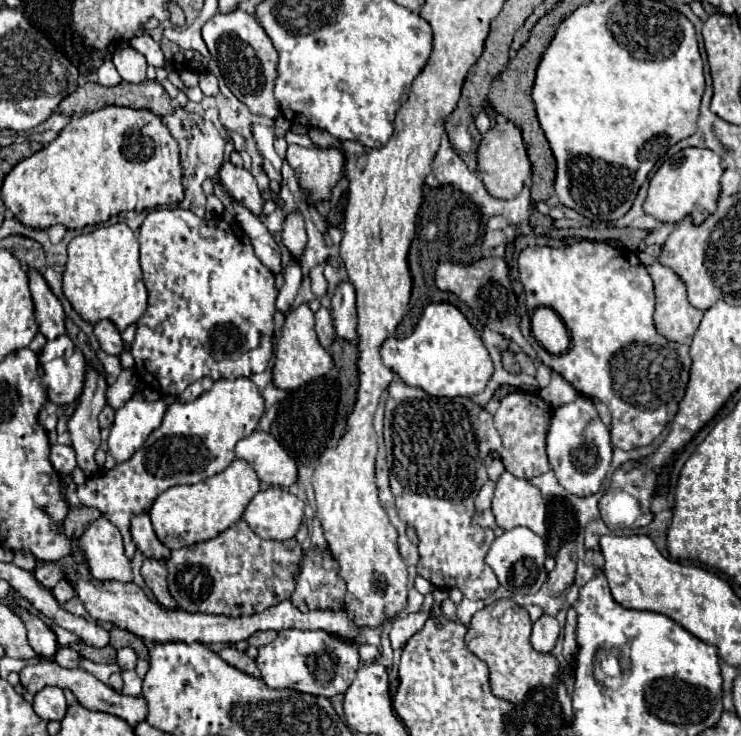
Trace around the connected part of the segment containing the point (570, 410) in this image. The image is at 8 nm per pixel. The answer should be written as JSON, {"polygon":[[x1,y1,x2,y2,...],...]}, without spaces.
{"polygon":[[579,396,575,402,557,406,547,430,547,456,563,488,575,496,595,494,611,464,611,432,601,422,591,398]]}

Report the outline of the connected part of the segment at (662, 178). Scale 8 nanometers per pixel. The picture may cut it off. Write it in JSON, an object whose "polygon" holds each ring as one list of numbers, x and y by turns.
{"polygon":[[685,148,663,162,657,174,649,182,649,194,643,204,645,214,653,216,659,222,679,222,691,216,693,224,701,224,717,208,721,194,719,180,723,176,721,158,709,148]]}

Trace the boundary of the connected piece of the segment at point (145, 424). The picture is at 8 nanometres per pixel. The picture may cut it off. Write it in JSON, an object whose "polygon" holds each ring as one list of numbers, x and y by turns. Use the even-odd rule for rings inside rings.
{"polygon":[[127,400,125,406,115,414,115,422,107,440,109,454,117,462,129,460,149,438,149,434,159,428,165,410,167,404,163,404,163,400]]}

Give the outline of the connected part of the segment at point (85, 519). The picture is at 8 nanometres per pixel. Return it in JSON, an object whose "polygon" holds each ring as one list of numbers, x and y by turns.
{"polygon":[[75,506,71,508,71,512,67,514,65,522,63,522,63,528,65,528,65,534,67,536,79,536,83,532,83,528,87,528,91,524,91,520,97,520,101,518,103,514,95,508,89,508,89,506]]}

